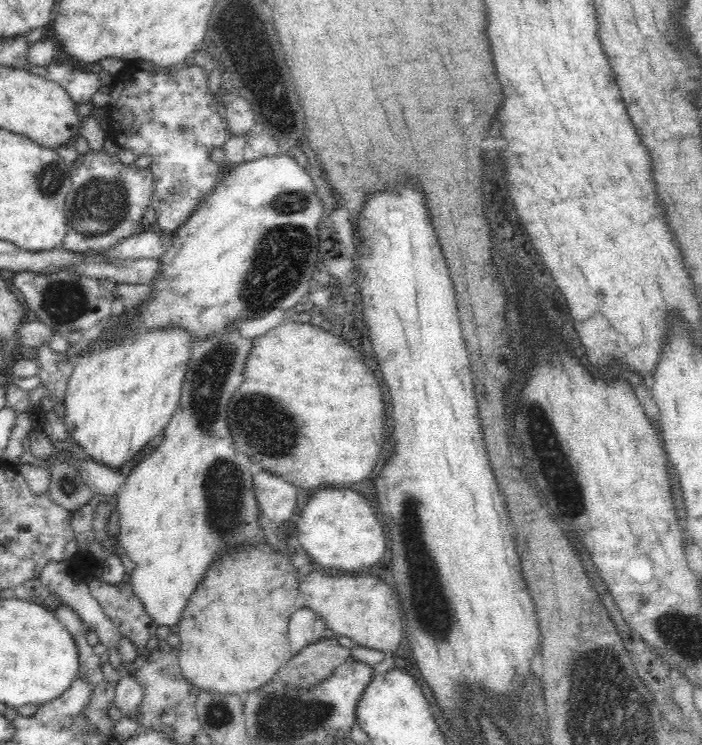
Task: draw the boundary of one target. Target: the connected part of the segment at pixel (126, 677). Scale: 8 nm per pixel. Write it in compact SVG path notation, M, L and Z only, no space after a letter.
M119 673L119 675L120 680L116 685L113 703L124 717L136 719L139 722L140 704L143 700L142 687L133 674Z

